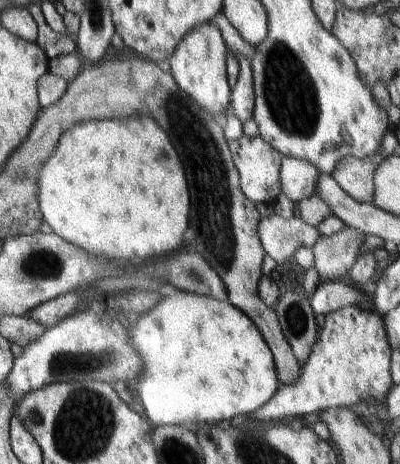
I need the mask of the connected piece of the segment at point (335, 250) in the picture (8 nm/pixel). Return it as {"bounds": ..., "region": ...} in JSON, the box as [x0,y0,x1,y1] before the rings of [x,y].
{"bounds":[312,226,366,281],"region":[[[347,226],[337,234],[319,237],[312,251],[320,281],[337,281],[346,275],[358,259],[366,236]]]}

